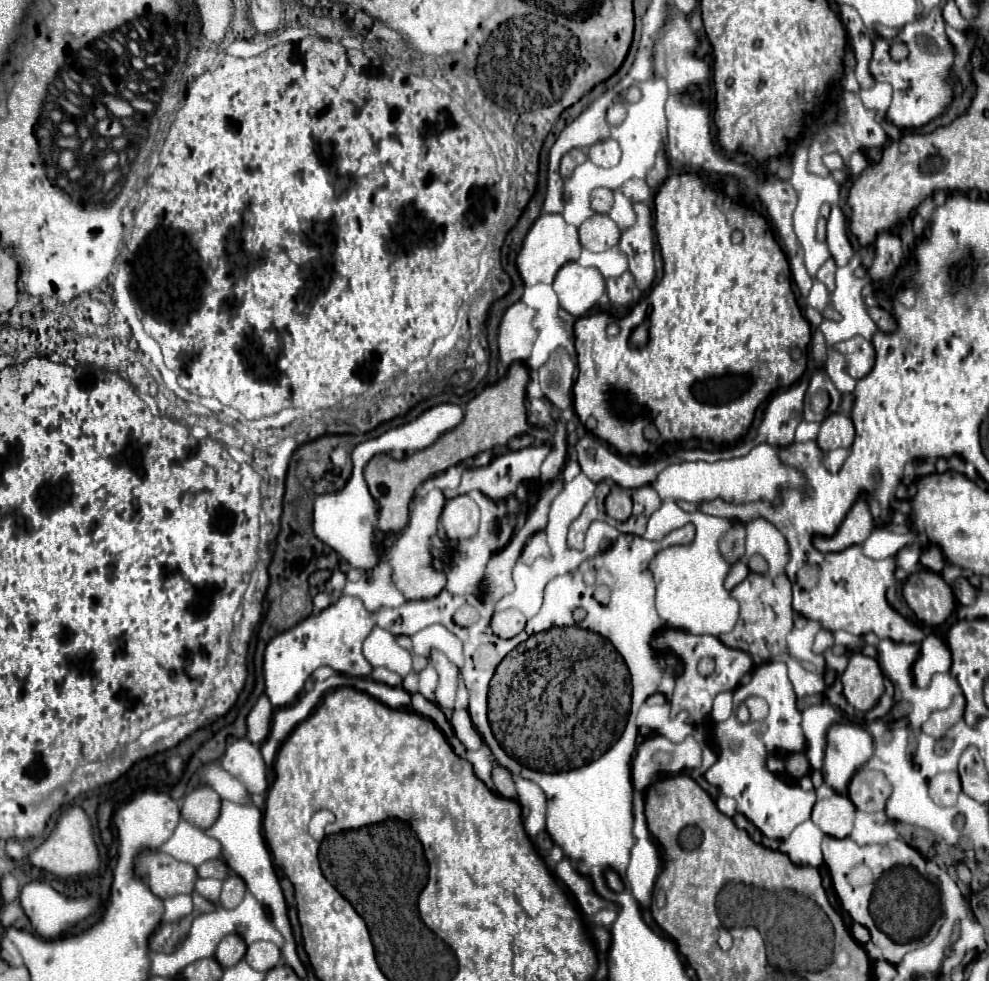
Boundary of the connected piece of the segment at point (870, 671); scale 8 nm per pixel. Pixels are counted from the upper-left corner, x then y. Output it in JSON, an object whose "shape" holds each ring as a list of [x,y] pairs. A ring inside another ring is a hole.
{"shape":[[[854,653],[848,661],[848,667],[842,675],[844,695],[856,711],[868,711],[878,703],[878,697],[884,693],[884,675],[876,661],[864,653]]]}

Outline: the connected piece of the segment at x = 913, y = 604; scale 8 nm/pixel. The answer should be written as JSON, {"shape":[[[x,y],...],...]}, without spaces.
{"shape":[[[920,569],[904,581],[902,597],[914,615],[926,625],[944,623],[954,609],[954,593],[950,585],[934,571]]]}

